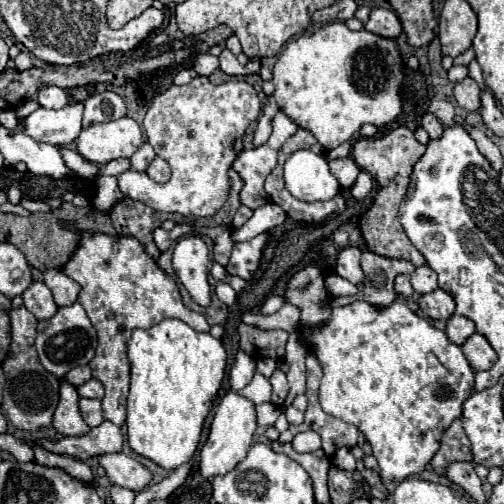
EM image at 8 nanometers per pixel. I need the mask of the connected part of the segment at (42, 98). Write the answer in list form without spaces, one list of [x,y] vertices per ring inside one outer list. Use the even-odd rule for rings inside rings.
[[[44,86],[38,92],[38,104],[44,106],[44,108],[60,110],[68,104],[68,92],[58,88],[58,86]]]

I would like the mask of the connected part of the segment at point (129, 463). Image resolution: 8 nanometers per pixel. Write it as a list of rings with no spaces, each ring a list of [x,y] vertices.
[[[122,452],[104,454],[98,460],[104,466],[104,470],[106,470],[108,478],[112,480],[112,484],[118,484],[122,488],[140,492],[152,480],[152,472],[146,466],[142,466],[136,458],[126,456]]]

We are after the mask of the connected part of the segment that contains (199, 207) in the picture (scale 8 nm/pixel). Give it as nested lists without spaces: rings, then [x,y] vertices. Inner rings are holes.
[[[196,76],[190,84],[172,84],[152,100],[142,122],[148,142],[156,154],[170,164],[172,178],[166,184],[156,184],[146,174],[126,170],[118,176],[122,194],[158,212],[176,212],[196,218],[214,216],[230,196],[232,184],[228,170],[242,152],[242,136],[260,112],[260,98],[248,82],[230,80],[214,86],[206,76]]]

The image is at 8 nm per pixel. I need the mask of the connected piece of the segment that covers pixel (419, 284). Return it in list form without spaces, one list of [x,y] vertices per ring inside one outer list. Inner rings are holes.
[[[420,266],[414,270],[414,274],[410,276],[412,280],[412,286],[418,294],[428,294],[428,292],[434,292],[438,288],[438,282],[436,282],[436,272],[430,268],[430,266]]]

